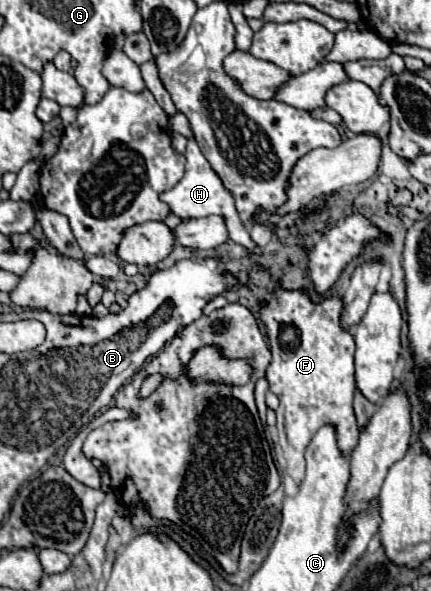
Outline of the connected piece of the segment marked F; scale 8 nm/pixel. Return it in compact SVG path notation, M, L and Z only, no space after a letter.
M276 288L272 292L272 300L262 306L262 320L268 328L270 338L270 352L272 362L266 370L266 380L270 382L270 390L278 396L280 406L276 408L278 418L278 438L280 446L286 458L286 472L292 476L296 484L304 478L304 450L310 444L312 436L322 426L334 426L336 430L336 442L342 450L342 456L350 456L354 446L358 444L358 426L352 410L352 400L356 392L354 382L354 338L350 332L346 332L340 326L340 314L342 314L342 300L336 296L324 298L320 304L312 304L312 300L306 296L306 292L290 292Z

